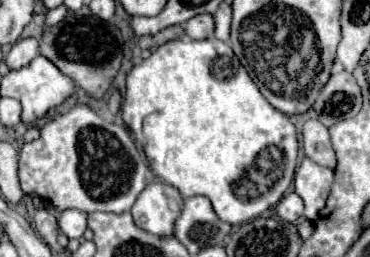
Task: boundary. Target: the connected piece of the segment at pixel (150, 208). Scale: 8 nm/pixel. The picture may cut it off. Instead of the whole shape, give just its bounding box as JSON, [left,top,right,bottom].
[132,181,184,237]

